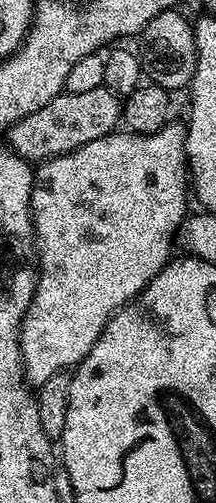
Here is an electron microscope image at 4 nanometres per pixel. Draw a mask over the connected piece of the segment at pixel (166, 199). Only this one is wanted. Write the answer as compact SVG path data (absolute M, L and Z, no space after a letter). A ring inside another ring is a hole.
M171 123L155 133L132 133L129 131L115 131L104 135L100 139L92 139L92 143L84 143L84 147L76 147L71 153L61 153L59 157L52 157L41 162L36 169L36 177L40 182L35 184L30 196L30 212L34 215L34 239L36 242L36 265L40 270L38 285L34 288L34 298L28 307L26 317L22 320L22 327L18 331L18 342L22 352L24 376L31 386L43 385L52 375L63 371L70 371L77 367L92 351L96 339L104 331L118 310L137 298L144 292L148 283L159 271L172 260L170 248L179 236L182 222L188 216L186 210L186 193L188 197L188 166L186 163L186 127L185 124Z

